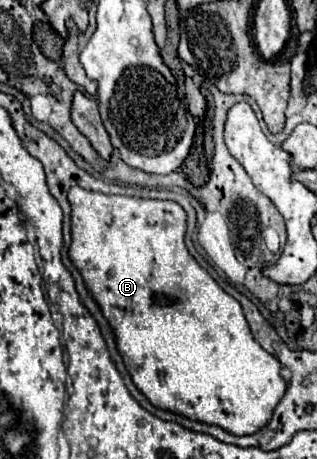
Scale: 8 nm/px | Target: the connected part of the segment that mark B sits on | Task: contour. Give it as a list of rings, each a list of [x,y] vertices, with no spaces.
[[[81,186],[71,188],[69,192],[69,202],[71,202],[71,248],[69,248],[69,258],[73,260],[73,264],[79,268],[87,288],[91,290],[93,298],[97,300],[97,304],[101,306],[105,318],[109,320],[109,324],[113,326],[113,332],[117,336],[117,348],[123,356],[123,362],[127,366],[127,372],[131,374],[135,386],[147,396],[147,400],[155,406],[155,408],[163,408],[175,414],[183,414],[189,420],[195,422],[205,422],[205,424],[215,424],[223,430],[227,430],[229,434],[235,436],[247,436],[247,434],[255,434],[257,430],[261,430],[263,426],[267,426],[271,422],[273,410],[275,406],[281,402],[281,398],[287,392],[287,380],[281,376],[281,362],[269,354],[267,350],[263,350],[259,346],[259,342],[253,338],[249,324],[245,320],[243,308],[241,304],[229,296],[211,276],[205,268],[201,268],[197,264],[197,260],[189,254],[187,246],[185,246],[185,230],[187,230],[187,214],[185,210],[171,200],[149,200],[149,198],[131,198],[131,196],[109,196],[109,194],[101,194],[101,192],[93,192],[93,190],[85,190]]]

